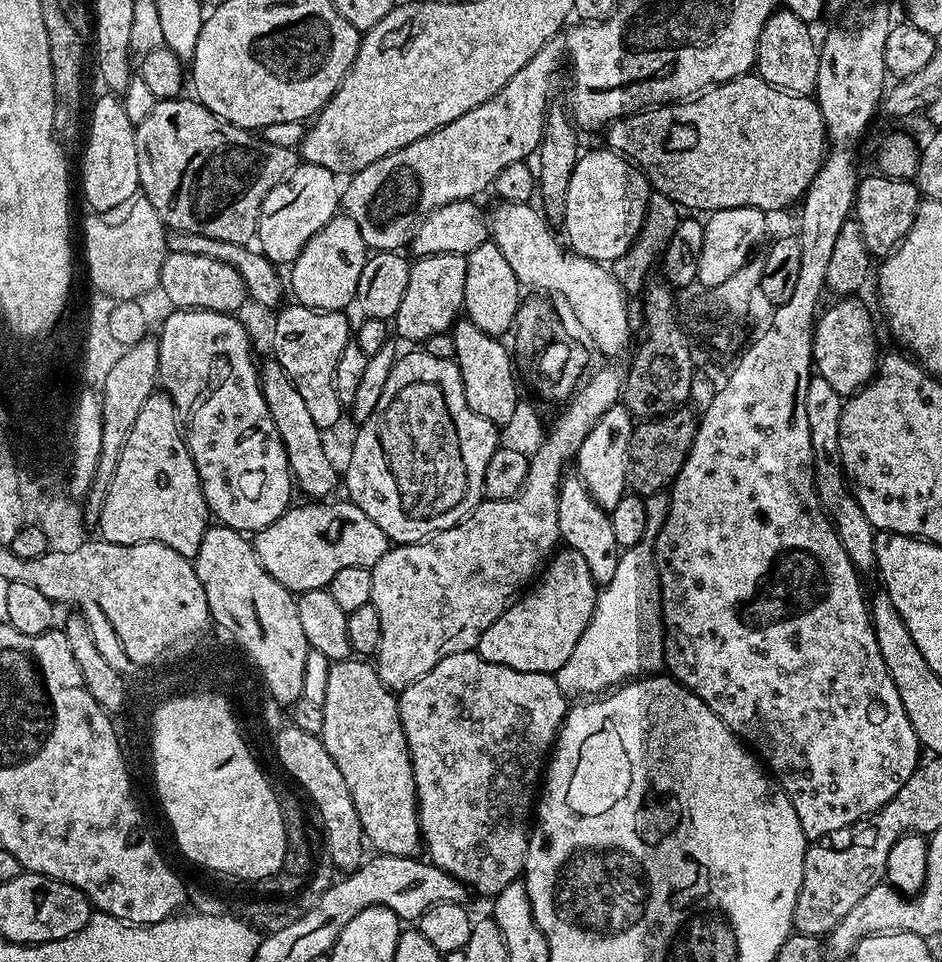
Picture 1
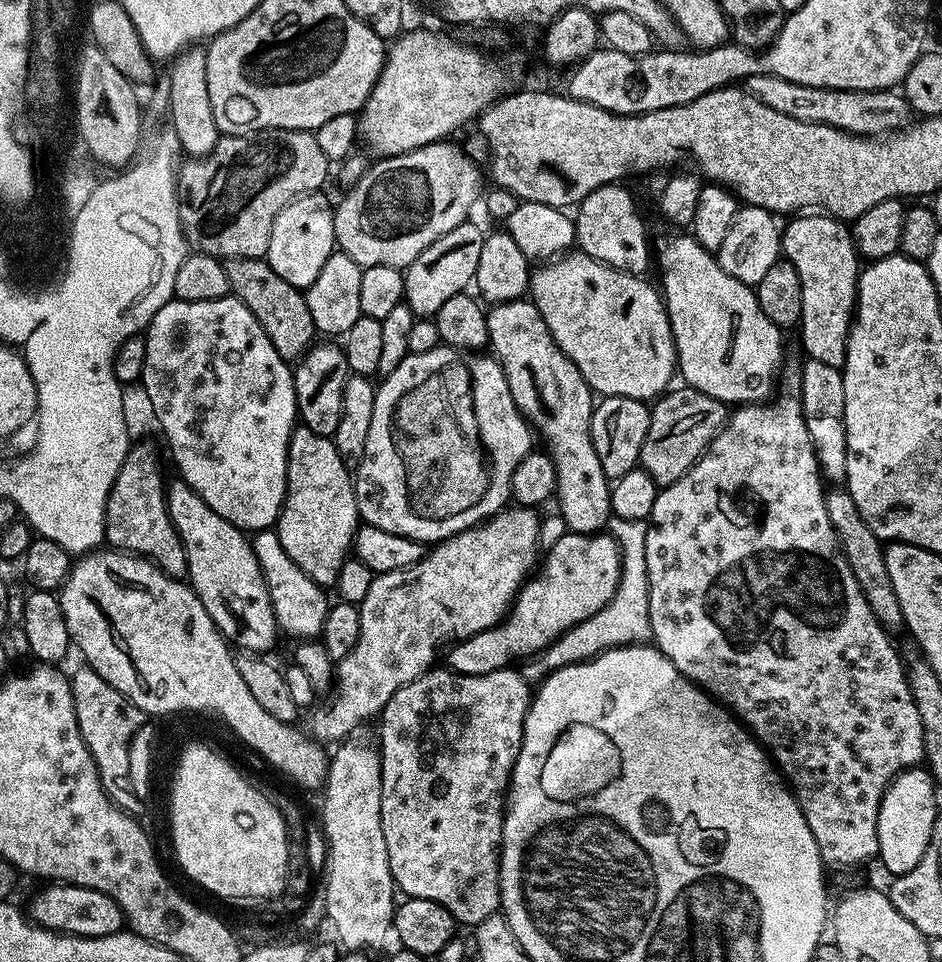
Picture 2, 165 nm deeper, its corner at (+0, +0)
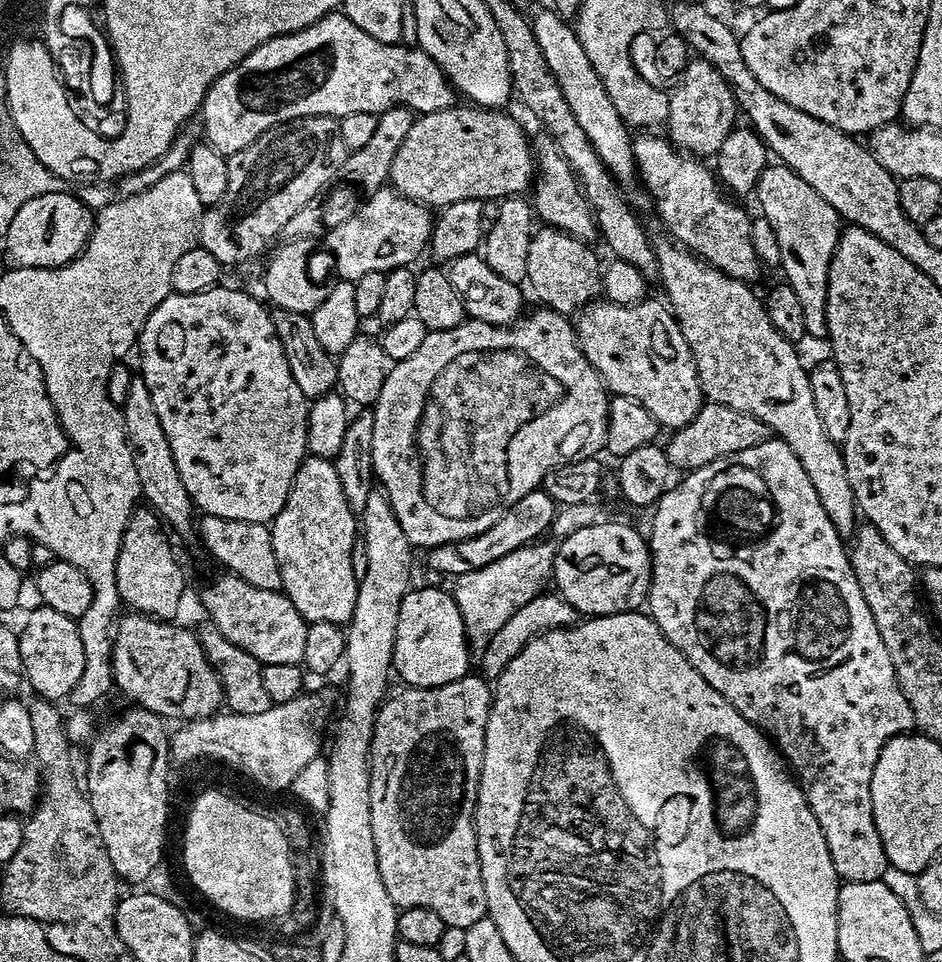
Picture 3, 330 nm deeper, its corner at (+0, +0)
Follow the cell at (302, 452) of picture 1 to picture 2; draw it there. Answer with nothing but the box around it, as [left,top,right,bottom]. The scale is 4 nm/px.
[274,426,360,586]

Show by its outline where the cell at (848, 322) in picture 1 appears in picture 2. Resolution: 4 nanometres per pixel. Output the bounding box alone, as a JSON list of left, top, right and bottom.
[780,214,862,369]

